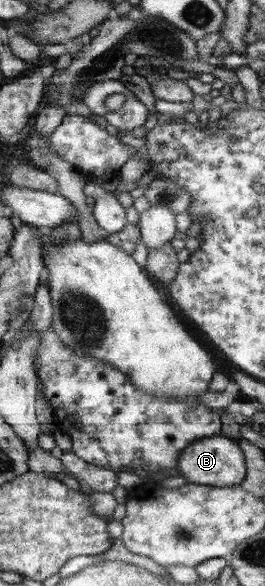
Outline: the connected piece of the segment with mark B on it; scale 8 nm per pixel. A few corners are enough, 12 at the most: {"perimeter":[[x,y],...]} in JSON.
{"perimeter":[[222,433],[189,444],[178,467],[188,482],[241,485],[239,440]]}

